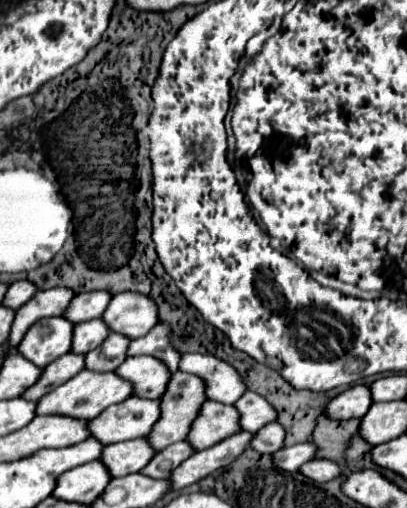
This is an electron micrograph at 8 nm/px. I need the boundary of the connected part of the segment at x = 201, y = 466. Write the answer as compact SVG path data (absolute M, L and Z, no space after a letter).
M240 431L236 435L230 435L224 441L216 443L214 447L208 447L204 451L196 451L194 455L190 455L188 461L180 463L180 467L176 467L176 471L172 471L172 475L170 475L172 491L198 483L206 475L218 471L220 467L226 467L228 463L232 463L232 459L236 459L236 455L240 455L248 447L250 439L252 439L252 433Z

